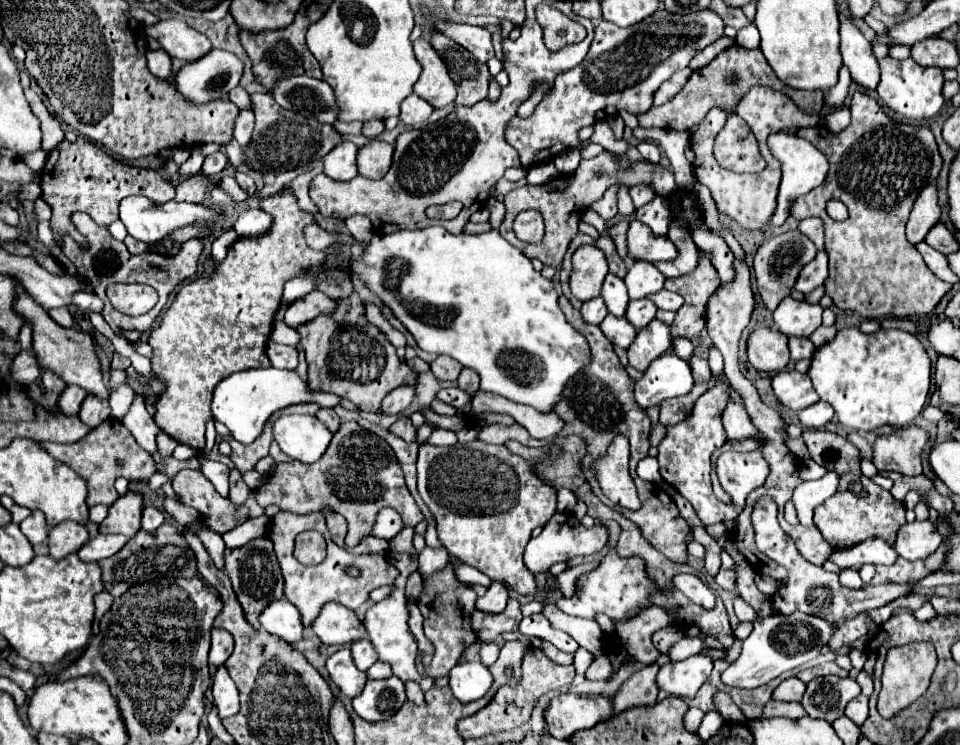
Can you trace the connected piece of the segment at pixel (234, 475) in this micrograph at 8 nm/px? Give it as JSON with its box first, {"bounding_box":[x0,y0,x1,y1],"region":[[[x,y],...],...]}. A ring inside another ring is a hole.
{"bounding_box":[228,469,250,505],"region":[[[232,469],[230,471],[230,497],[228,499],[234,505],[244,505],[246,499],[248,499],[248,495],[250,495],[250,487],[242,481],[240,471],[238,469]]]}

